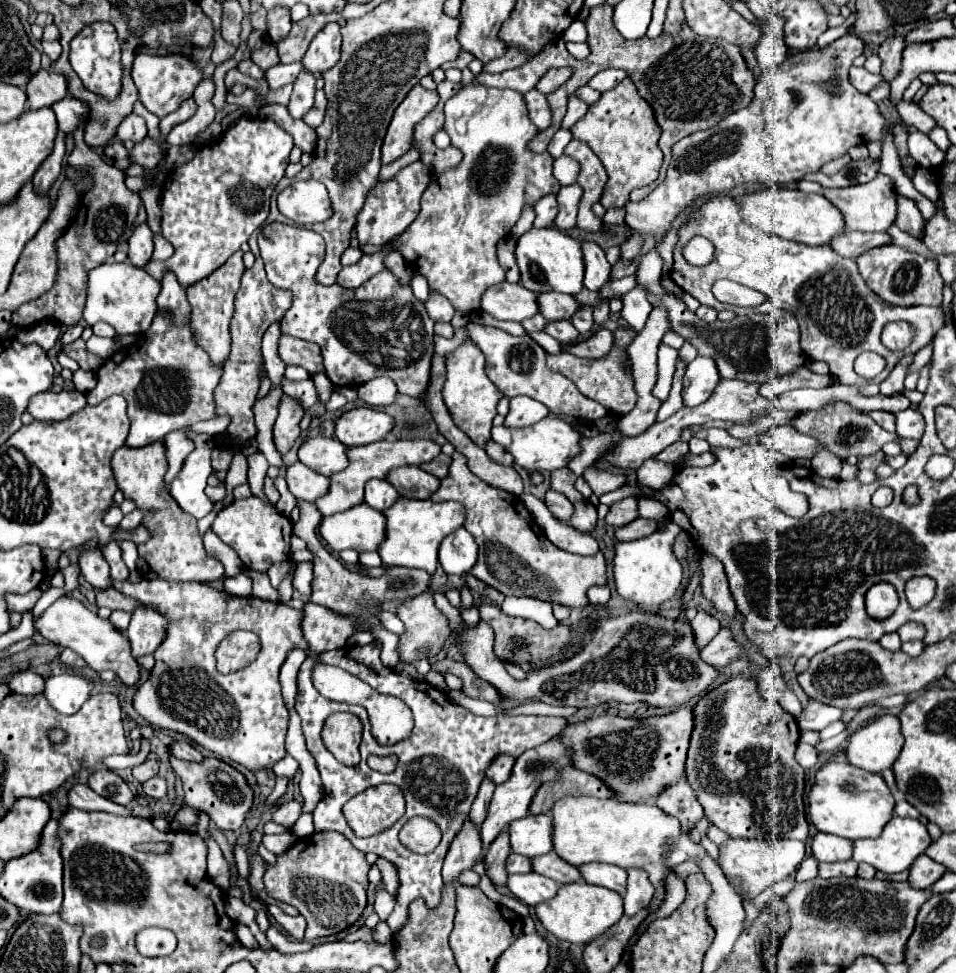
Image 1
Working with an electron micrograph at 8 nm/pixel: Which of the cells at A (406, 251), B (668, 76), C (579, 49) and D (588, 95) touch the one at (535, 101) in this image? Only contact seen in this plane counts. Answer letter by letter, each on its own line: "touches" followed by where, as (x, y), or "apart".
A: touches (527, 112)
B: touches (550, 113)
C: apart
D: apart

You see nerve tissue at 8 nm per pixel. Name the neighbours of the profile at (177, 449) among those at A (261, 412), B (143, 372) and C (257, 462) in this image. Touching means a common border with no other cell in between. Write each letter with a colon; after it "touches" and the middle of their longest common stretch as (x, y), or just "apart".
A: apart
B: touches (171, 431)
C: apart

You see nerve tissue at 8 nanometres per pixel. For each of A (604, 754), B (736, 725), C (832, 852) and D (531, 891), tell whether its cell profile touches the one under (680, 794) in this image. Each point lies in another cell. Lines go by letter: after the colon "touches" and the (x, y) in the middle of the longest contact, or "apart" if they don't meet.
A: touches (666, 789)
B: touches (695, 795)
C: apart
D: apart

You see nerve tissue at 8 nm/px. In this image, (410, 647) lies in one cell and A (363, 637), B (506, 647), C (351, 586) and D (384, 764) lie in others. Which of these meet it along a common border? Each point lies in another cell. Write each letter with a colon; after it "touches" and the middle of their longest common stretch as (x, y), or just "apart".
A: apart
B: apart
C: touches (416, 596)
D: apart

